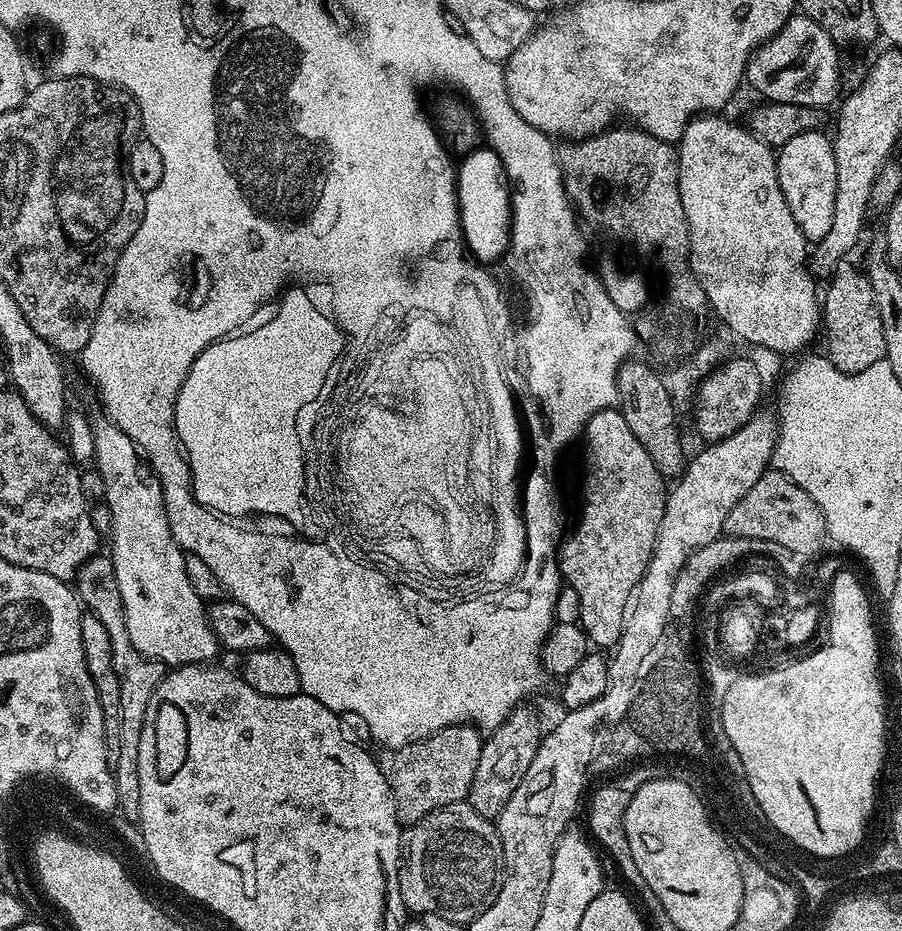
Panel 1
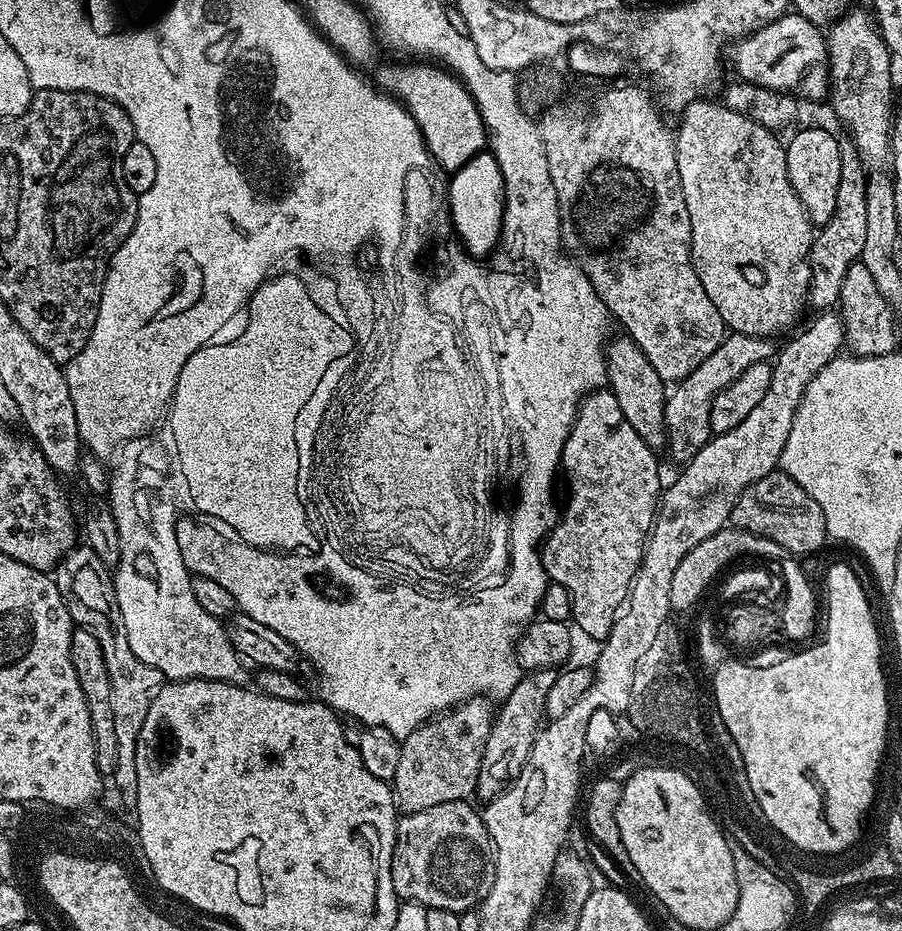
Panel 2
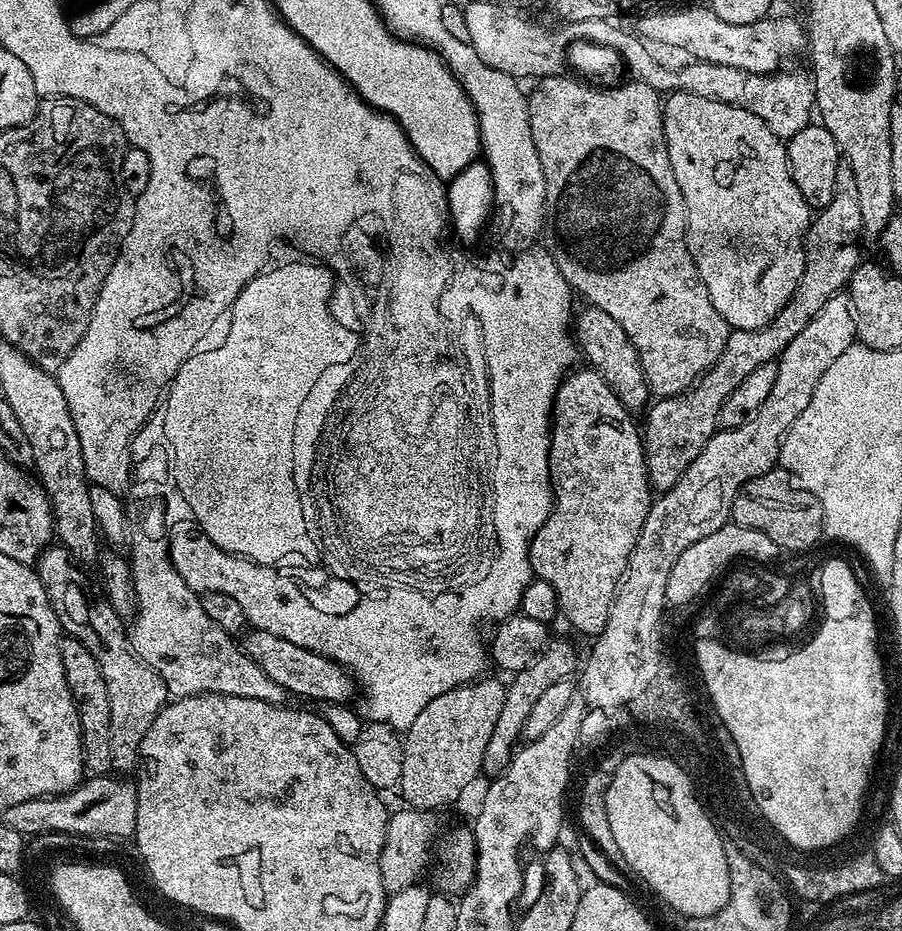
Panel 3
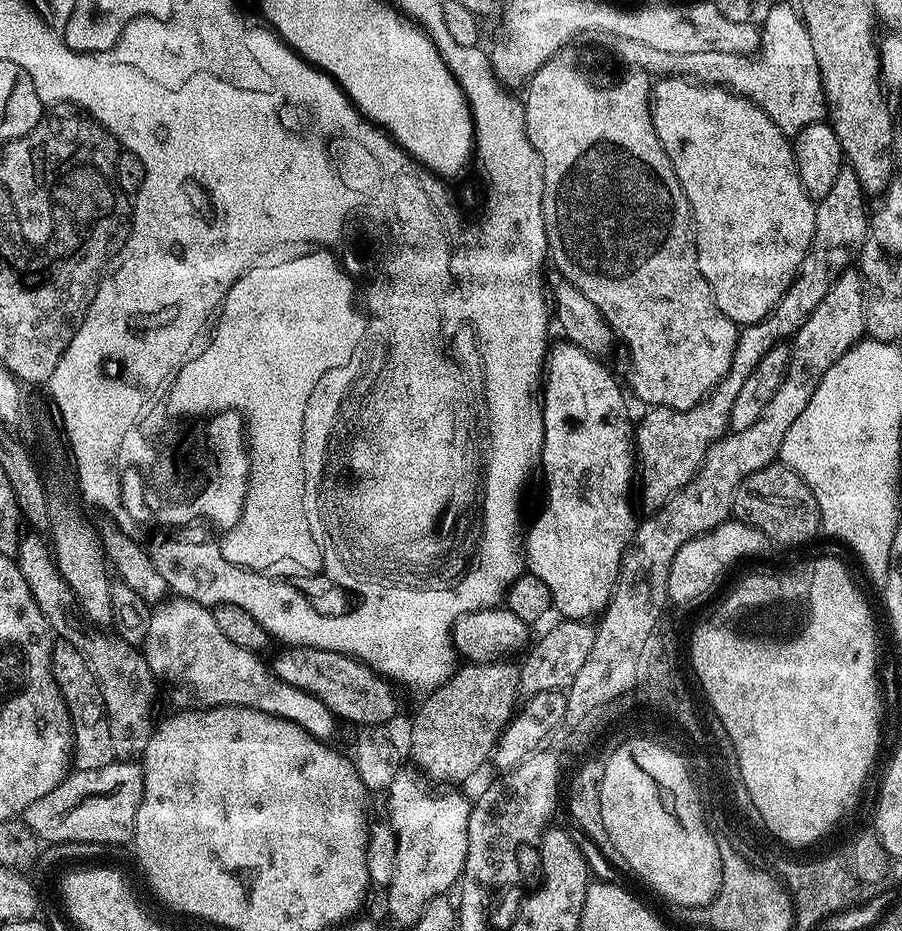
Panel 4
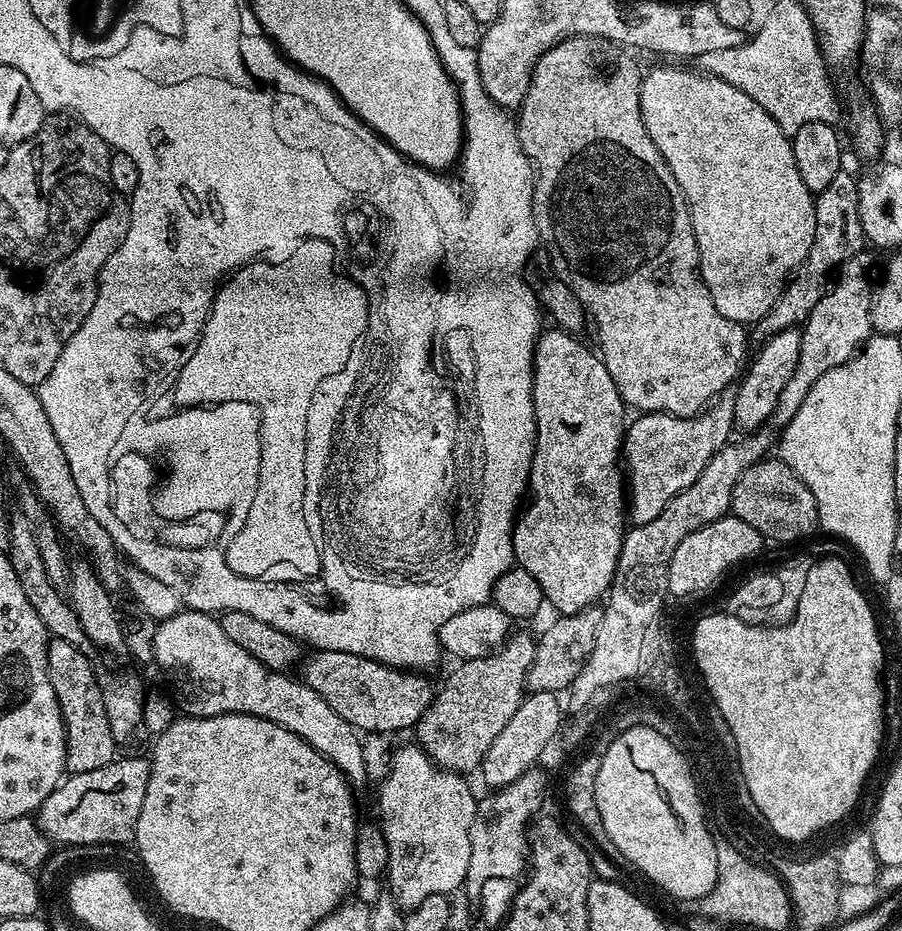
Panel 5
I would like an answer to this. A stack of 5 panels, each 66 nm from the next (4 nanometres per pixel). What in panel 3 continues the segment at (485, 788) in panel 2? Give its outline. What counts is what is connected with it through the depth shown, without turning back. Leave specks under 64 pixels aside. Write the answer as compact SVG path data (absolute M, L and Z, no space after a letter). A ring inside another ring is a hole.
M553 639L535 660L531 660L521 672L515 673L511 677L512 685L509 683L504 693L502 711L498 713L498 723L494 725L494 734L490 734L490 742L486 745L482 769L485 777L488 775L488 778L495 778L508 769L508 763L512 761L512 757L521 743L526 718L530 718L530 709L534 706L534 702L538 702L538 698L548 687L554 686L554 682L569 679L577 671L577 668L575 646L568 640Z

